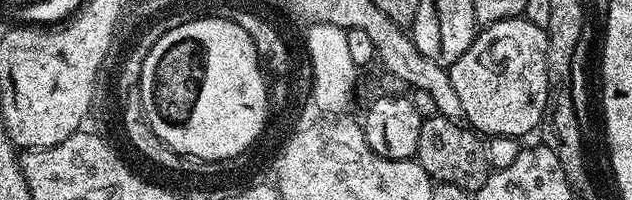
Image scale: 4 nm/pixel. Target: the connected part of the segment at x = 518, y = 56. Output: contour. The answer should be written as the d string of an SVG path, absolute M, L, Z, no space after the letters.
M509 17L485 26L475 36L473 43L456 59L454 65L449 66L452 87L456 89L457 98L463 108L463 118L469 128L482 135L499 137L525 138L525 133L530 133L539 128L544 115L546 101L550 98L551 70L546 65L546 52L548 39L546 31L536 27L536 23L527 21L523 17Z

